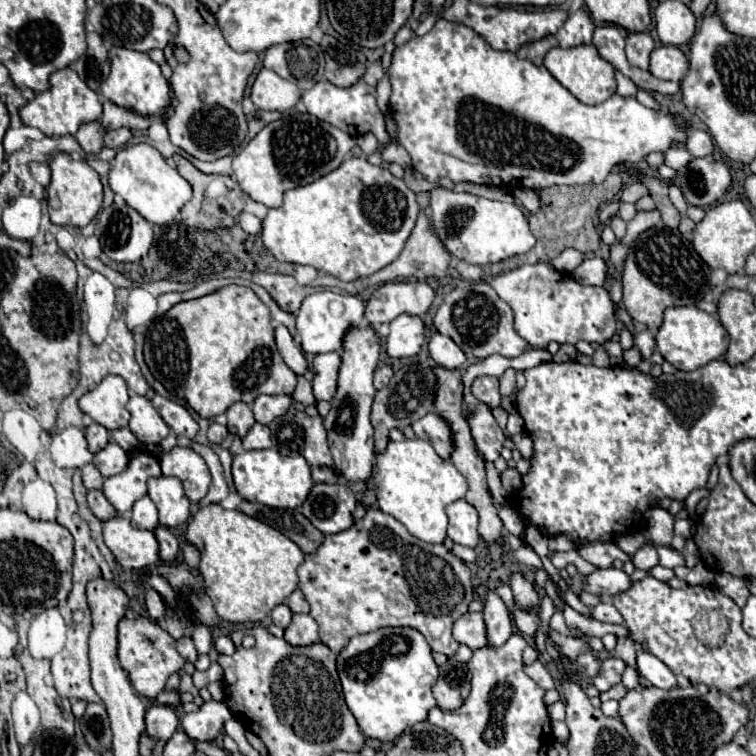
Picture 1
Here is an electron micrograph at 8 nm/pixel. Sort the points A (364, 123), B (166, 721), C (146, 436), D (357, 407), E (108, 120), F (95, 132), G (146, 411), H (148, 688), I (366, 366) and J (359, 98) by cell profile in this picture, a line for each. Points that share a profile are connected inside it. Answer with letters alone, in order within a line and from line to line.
A J
B
C G
D I
E
F
H

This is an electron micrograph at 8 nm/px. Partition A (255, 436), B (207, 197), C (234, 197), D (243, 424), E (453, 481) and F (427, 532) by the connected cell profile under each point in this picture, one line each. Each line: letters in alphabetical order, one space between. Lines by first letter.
A
B C
D
E F

